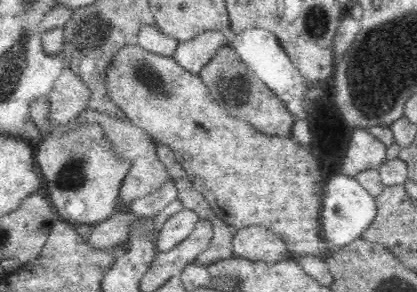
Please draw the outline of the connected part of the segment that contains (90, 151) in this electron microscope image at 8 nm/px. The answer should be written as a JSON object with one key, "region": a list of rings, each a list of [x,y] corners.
{"region":[[[102,126],[70,127],[60,134],[48,134],[37,144],[35,164],[59,218],[76,225],[99,223],[120,209],[120,190],[132,162],[113,154]]]}

